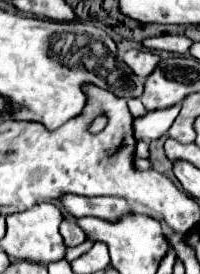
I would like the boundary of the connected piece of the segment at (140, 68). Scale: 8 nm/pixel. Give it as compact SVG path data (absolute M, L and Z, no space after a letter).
M128 50L124 54L124 62L132 68L132 72L136 76L146 78L146 76L150 76L150 72L154 72L160 58L150 50Z

